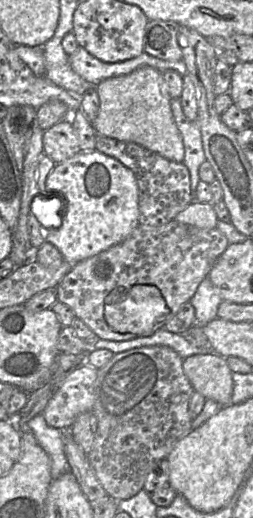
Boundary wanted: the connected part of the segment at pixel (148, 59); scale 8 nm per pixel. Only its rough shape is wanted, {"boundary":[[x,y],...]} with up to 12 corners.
{"boundary":[[83,47],[69,56],[72,69],[90,86],[127,75],[142,66],[161,73],[186,73],[183,60],[162,60],[145,52],[106,63]]}

